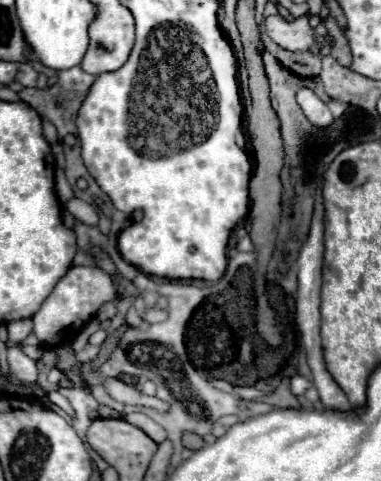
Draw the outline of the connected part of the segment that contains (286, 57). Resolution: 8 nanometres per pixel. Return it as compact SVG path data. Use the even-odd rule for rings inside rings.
M262 30L262 42L266 46L266 50L282 62L284 68L288 68L290 72L298 74L298 76L304 76L304 78L316 78L318 72L320 72L320 56L306 50L306 52L290 52L290 50L284 50L280 48L276 42L272 42L266 32Z

